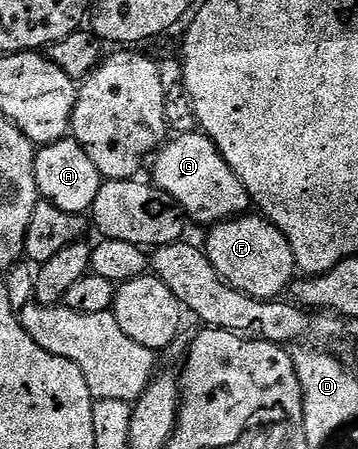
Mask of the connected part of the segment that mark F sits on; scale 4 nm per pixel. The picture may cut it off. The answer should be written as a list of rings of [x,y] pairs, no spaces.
[[[247,213],[232,219],[226,219],[223,223],[215,223],[209,228],[210,236],[204,242],[206,256],[212,261],[216,273],[225,283],[242,291],[253,299],[277,300],[281,291],[285,292],[296,278],[294,266],[294,254],[280,229],[274,226],[269,219],[258,213]]]

